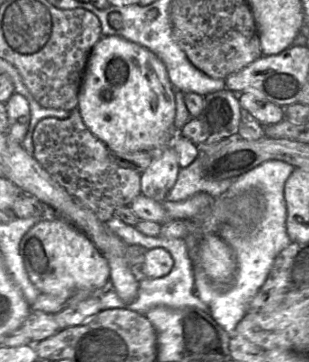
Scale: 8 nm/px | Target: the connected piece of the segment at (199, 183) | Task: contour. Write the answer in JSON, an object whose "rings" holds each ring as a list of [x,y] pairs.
{"rings":[[[199,157],[188,167],[180,169],[177,180],[166,197],[166,201],[179,202],[197,193],[207,193],[214,199],[225,194],[234,179],[212,181],[204,177],[203,161]]]}

